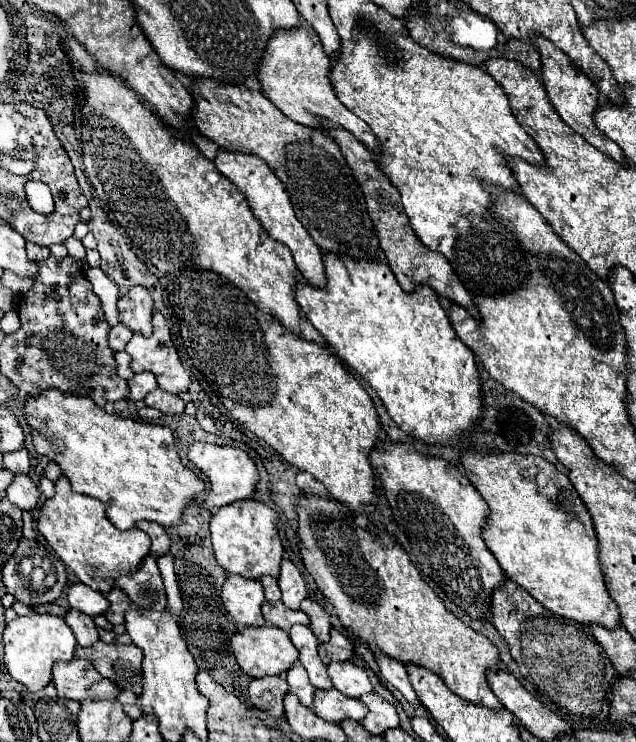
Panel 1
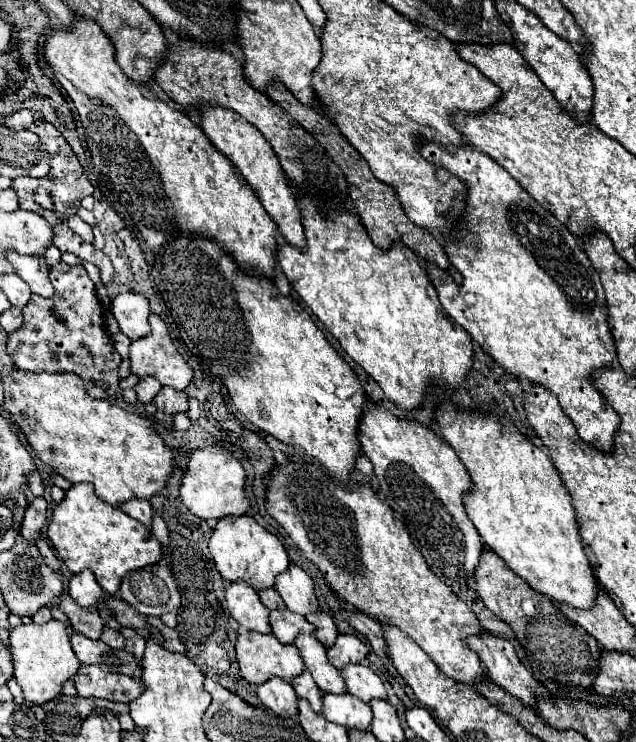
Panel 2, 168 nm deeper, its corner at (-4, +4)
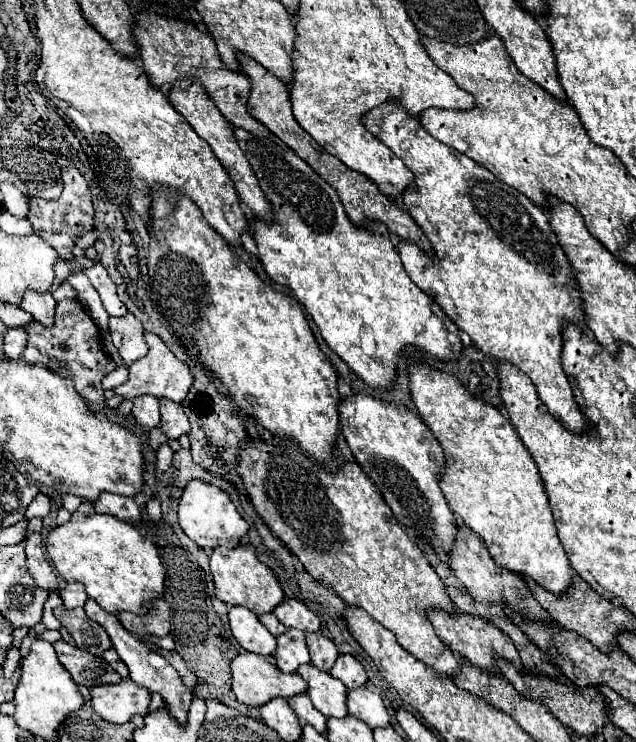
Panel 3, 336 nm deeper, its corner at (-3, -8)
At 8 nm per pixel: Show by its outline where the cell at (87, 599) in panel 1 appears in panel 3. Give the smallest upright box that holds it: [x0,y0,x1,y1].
[61,582,87,608]

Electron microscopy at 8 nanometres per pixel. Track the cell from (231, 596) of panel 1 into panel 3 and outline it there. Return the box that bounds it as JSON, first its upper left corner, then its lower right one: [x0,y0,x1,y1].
[229,606,275,654]

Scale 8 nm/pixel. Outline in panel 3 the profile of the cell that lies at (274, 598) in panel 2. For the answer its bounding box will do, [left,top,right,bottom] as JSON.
[259,612,285,636]

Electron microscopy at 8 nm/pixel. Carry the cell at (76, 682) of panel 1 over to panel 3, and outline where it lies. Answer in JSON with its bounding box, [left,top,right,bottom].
[91,680,151,724]

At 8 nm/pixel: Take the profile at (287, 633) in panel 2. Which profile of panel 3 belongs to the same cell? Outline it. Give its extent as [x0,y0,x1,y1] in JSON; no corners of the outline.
[275,628,309,672]

